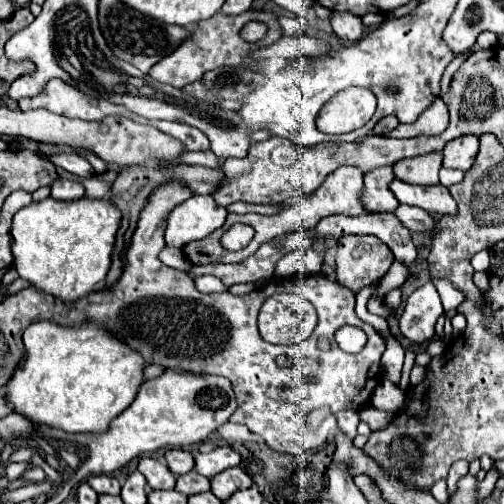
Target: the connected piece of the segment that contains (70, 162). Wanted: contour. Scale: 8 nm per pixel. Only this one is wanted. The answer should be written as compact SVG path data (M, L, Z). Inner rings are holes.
M71 151L51 155L49 159L51 159L53 165L63 167L65 171L69 171L69 173L73 173L73 175L79 175L79 177L93 177L93 175L95 175L95 171L93 171L93 167L89 165L89 161L85 161L83 157L75 155L75 153L71 153Z

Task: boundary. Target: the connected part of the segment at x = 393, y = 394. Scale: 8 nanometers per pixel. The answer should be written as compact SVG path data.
M381 379L381 383L375 387L373 397L371 397L371 405L379 411L387 411L387 413L397 413L405 403L405 391L401 391L395 383L391 383L389 379Z

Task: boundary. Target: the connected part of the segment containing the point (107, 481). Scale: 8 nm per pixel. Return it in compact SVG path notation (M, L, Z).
M97 475L97 477L89 477L87 483L97 491L97 493L109 493L109 495L119 495L121 485L115 477L111 475Z

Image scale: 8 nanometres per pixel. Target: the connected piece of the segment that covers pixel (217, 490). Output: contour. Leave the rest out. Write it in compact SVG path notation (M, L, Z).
M231 467L231 469L225 469L223 473L217 473L215 477L211 477L211 491L221 501L225 501L231 493L235 493L239 489L247 489L251 485L253 485L251 477L241 467Z

